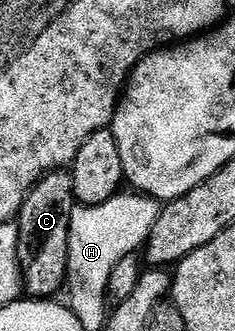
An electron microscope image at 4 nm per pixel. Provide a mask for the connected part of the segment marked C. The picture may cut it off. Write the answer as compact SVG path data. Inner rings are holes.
M70 171L50 172L29 190L17 217L19 229L19 268L22 291L36 300L51 300L67 283L69 220L77 201Z

